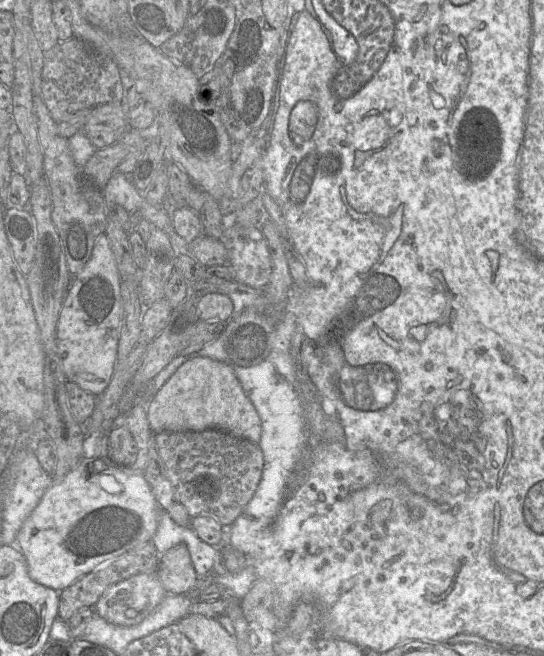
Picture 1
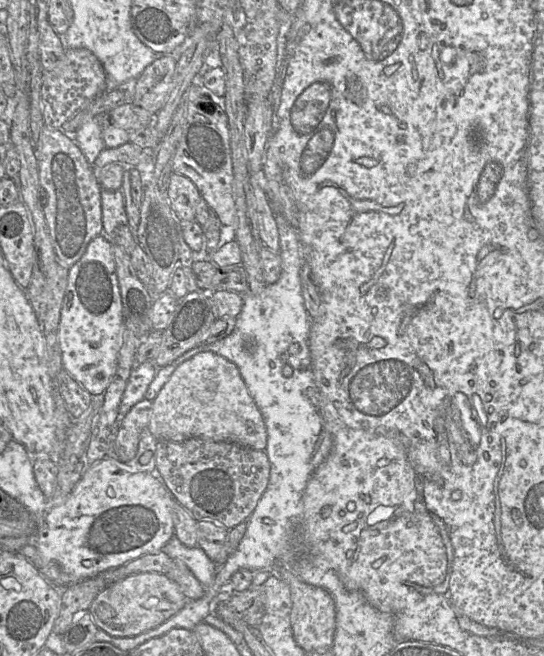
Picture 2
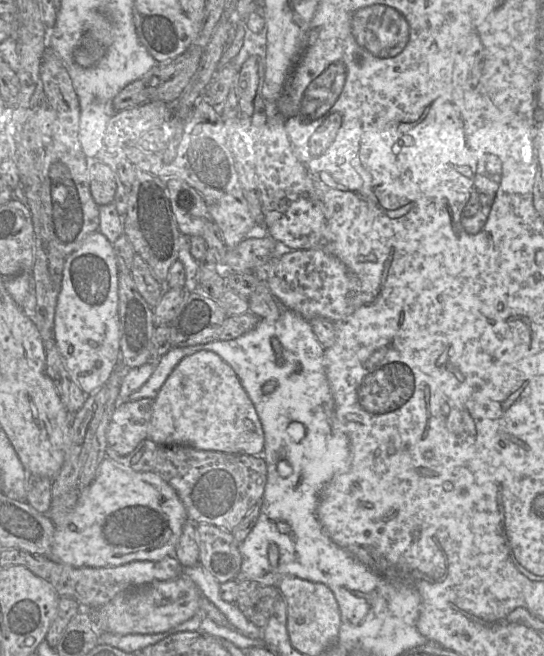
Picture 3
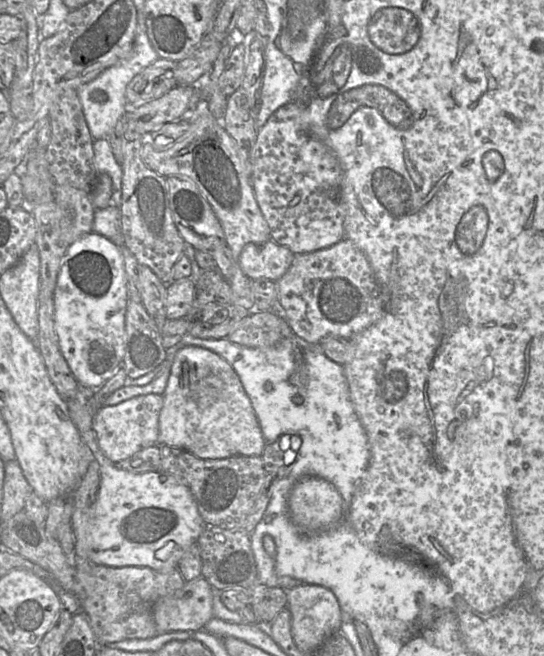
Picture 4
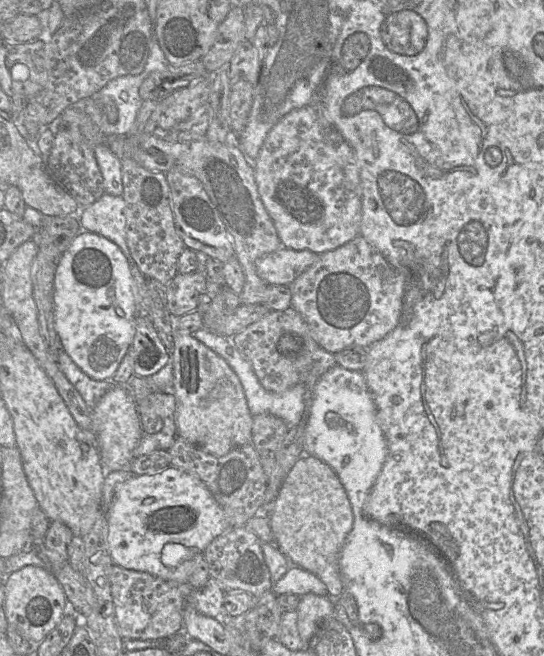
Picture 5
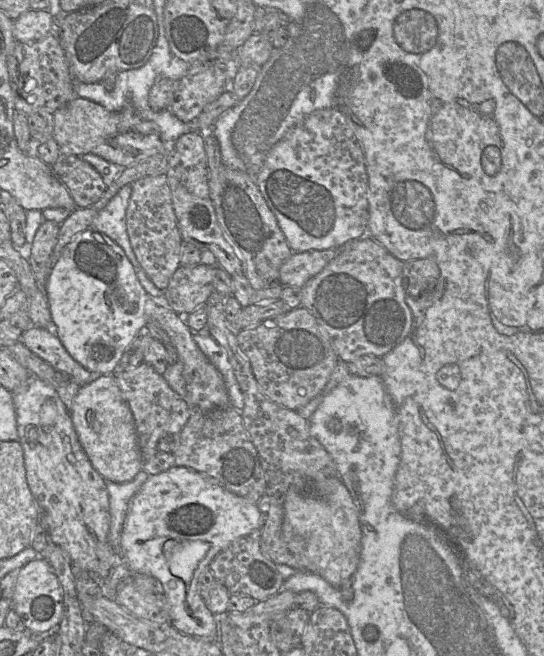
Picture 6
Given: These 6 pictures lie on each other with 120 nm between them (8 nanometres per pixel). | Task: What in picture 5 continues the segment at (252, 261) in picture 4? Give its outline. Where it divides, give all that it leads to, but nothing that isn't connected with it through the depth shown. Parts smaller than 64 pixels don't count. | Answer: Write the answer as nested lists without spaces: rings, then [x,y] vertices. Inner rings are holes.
[[[281,248],[261,256],[256,261],[256,272],[267,284],[289,285],[317,259],[309,250]]]

